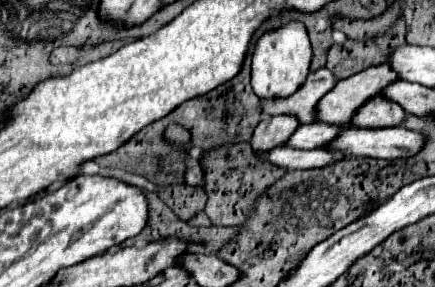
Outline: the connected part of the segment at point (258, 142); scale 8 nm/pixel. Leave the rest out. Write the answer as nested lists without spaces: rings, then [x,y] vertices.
[[[276,115],[276,117],[270,117],[268,121],[260,121],[258,127],[254,129],[252,149],[268,151],[272,147],[282,145],[298,125],[300,123],[296,115]]]

